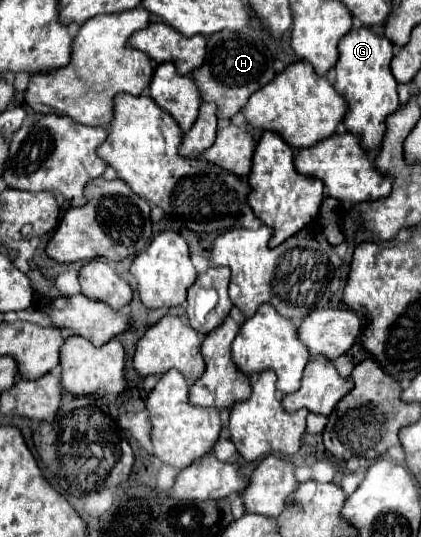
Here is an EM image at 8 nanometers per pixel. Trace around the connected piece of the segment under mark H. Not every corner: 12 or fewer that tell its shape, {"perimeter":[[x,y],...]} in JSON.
{"perimeter":[[249,35],[207,39],[193,71],[219,119],[235,117],[275,77],[273,57]]}

